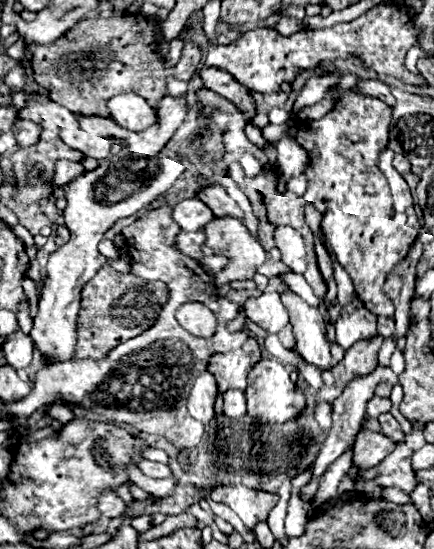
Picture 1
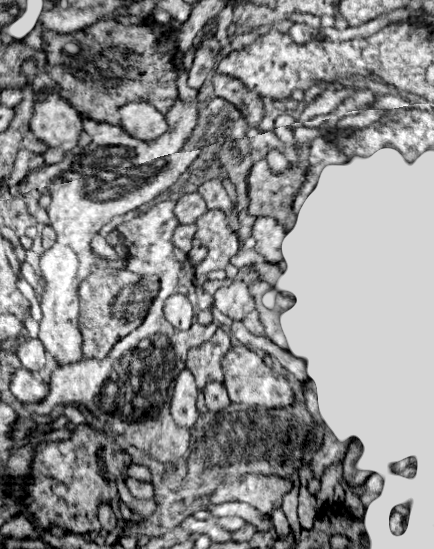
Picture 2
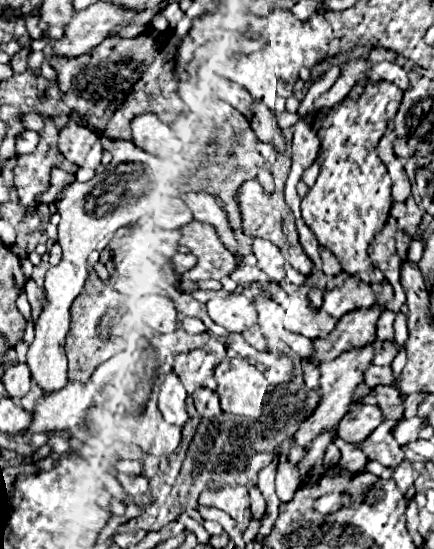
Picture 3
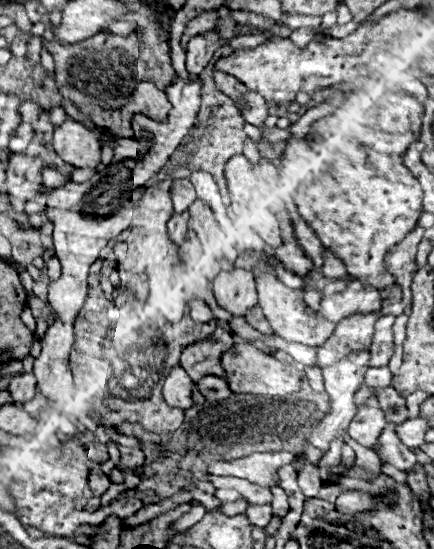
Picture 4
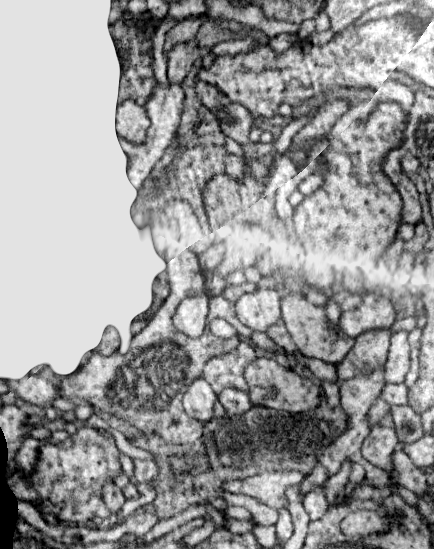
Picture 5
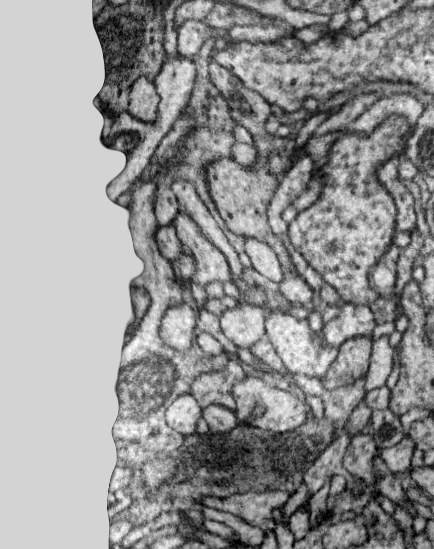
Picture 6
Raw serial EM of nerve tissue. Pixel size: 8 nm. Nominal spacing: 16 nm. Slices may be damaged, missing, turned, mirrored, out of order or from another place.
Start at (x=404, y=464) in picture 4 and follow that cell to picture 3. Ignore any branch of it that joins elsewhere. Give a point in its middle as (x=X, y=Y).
(x=380, y=446)

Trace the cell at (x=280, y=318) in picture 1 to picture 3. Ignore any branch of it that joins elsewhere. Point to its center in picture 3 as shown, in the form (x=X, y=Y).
(x=235, y=313)

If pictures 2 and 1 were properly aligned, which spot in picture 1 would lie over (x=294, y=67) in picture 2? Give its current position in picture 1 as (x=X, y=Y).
(x=281, y=61)

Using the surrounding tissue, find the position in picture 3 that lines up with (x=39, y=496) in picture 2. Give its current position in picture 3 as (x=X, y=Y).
(x=17, y=528)

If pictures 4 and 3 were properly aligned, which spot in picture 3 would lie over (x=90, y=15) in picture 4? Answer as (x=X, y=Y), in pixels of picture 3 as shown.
(x=95, y=24)

